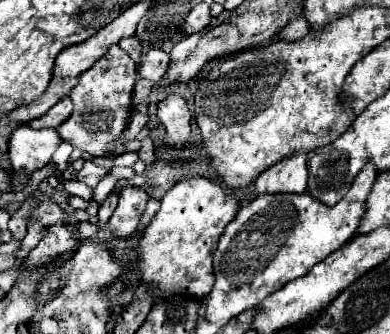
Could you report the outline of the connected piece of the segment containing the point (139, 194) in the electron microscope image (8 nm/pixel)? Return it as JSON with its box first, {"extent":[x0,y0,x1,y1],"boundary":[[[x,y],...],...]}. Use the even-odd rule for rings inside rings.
{"extent":[108,187,148,239],"boundary":[[[128,187],[120,193],[118,207],[108,221],[108,227],[114,239],[126,239],[134,233],[140,221],[140,215],[146,209],[146,201],[148,201],[148,195],[138,187]]]}

